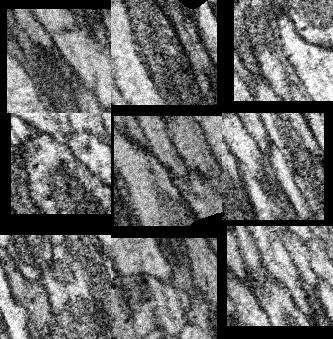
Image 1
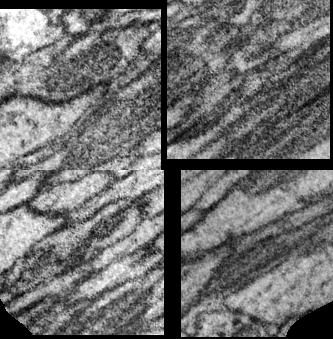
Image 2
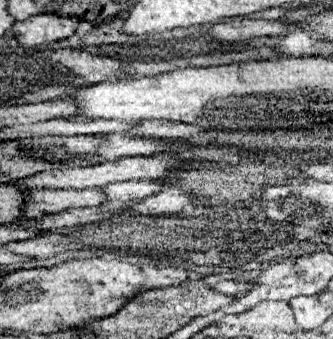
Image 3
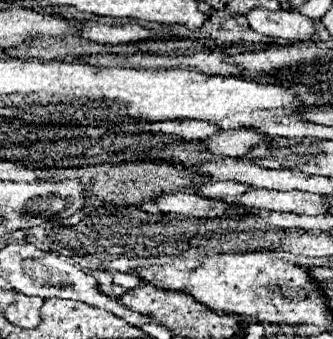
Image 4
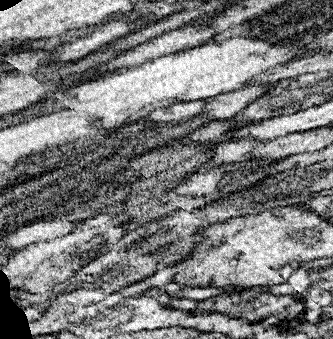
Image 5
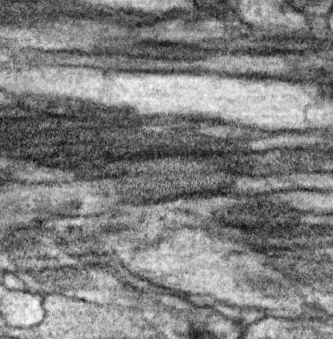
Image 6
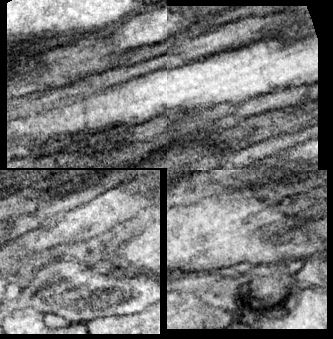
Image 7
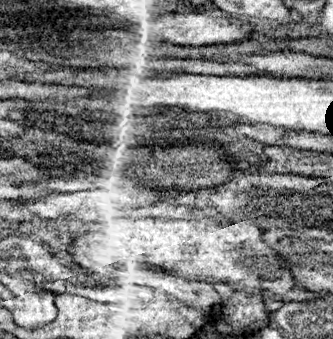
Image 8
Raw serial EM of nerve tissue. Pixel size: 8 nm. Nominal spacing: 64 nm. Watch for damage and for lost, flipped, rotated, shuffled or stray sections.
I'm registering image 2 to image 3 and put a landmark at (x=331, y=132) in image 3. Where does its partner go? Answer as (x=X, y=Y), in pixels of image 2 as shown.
(x=318, y=90)

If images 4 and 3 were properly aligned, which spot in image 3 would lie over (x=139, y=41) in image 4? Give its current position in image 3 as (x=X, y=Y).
(x=193, y=41)

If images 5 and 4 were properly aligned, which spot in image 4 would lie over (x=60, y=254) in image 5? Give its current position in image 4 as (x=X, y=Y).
(x=31, y=200)

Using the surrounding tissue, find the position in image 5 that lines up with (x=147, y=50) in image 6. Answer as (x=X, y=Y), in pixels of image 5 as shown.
(x=96, y=58)

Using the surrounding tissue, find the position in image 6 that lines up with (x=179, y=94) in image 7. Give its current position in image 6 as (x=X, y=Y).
(x=221, y=103)

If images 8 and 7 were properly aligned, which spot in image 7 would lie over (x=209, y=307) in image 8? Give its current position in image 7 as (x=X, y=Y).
(x=237, y=289)

